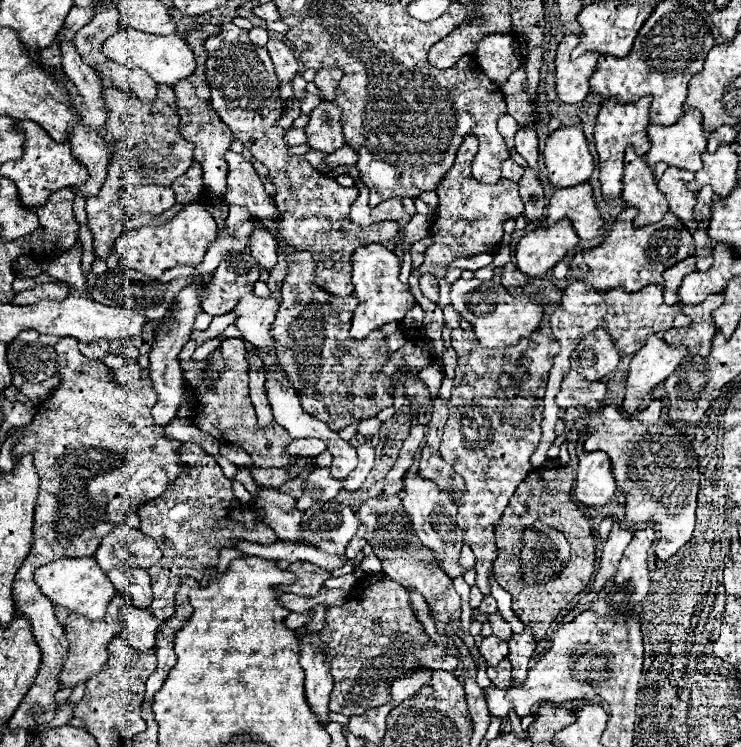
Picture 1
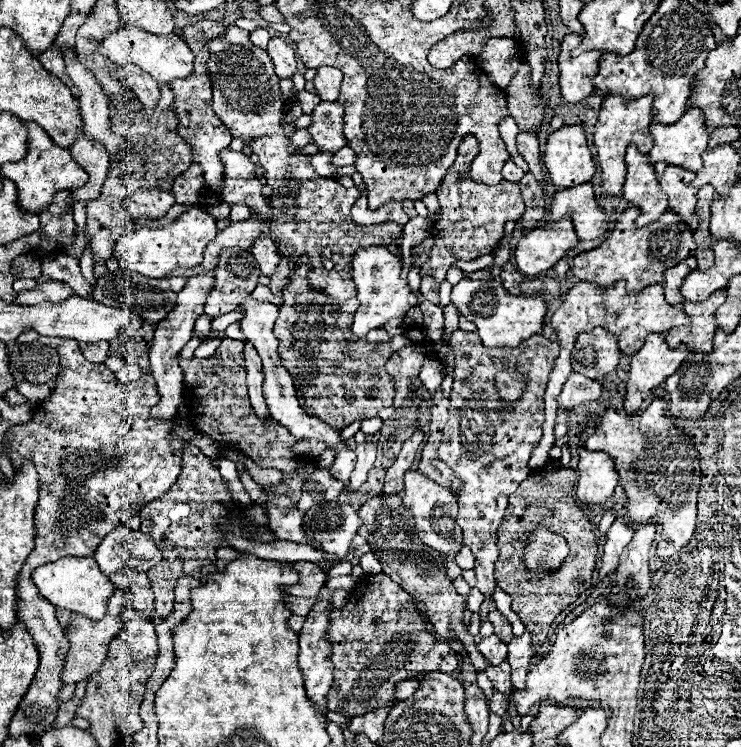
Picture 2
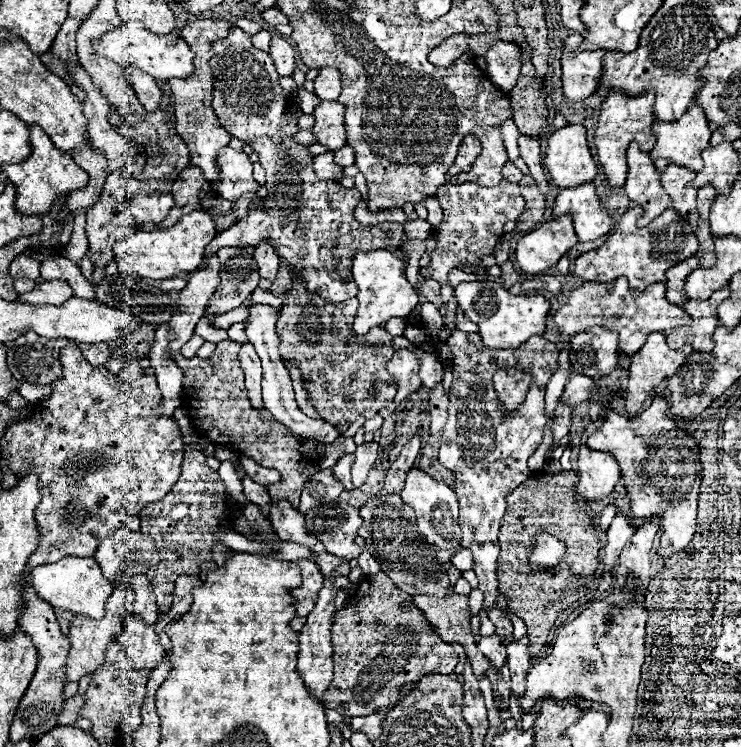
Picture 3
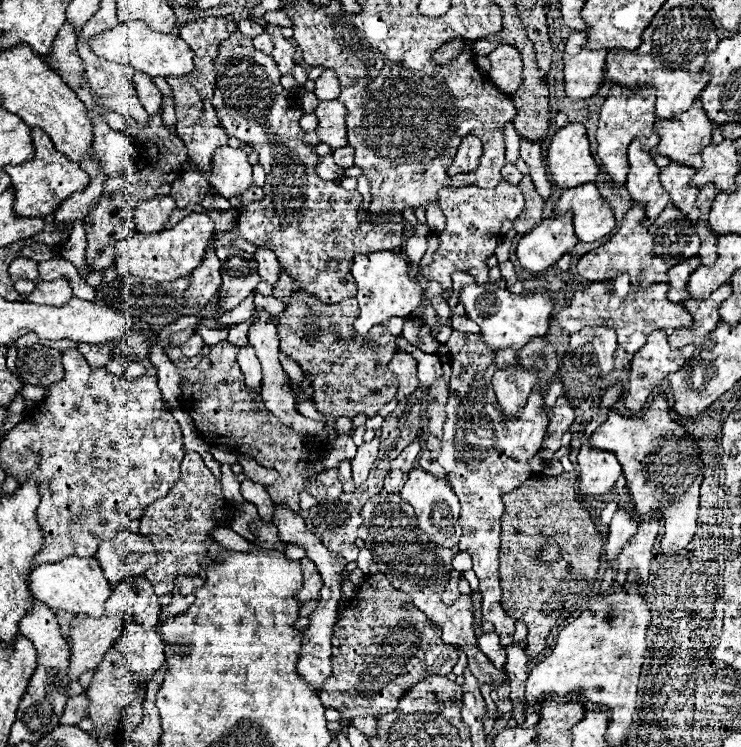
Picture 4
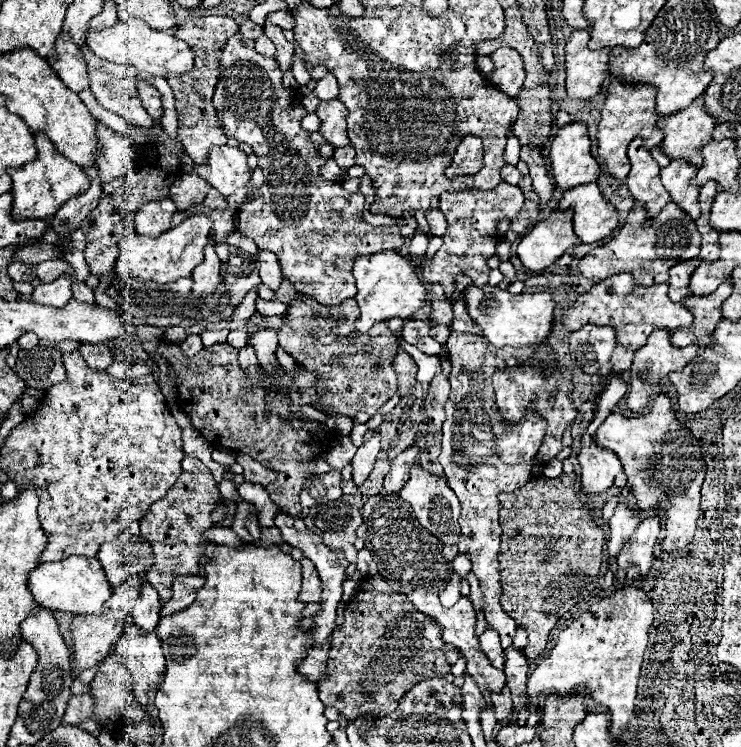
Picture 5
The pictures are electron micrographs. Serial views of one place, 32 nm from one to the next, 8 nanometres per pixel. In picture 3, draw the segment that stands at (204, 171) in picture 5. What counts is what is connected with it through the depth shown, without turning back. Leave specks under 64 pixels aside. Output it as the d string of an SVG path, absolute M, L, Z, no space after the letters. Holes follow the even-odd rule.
M230 146L220 148L216 154L216 164L218 178L214 180L214 186L222 198L238 200L244 192L258 190L258 184L252 178L252 162L242 150L234 150Z

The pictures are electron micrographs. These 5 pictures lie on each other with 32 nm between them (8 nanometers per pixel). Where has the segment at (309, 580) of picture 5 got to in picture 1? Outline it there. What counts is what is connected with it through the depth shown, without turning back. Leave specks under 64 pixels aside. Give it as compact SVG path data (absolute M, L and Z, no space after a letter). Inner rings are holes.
M294 562L290 564L288 570L296 574L296 584L282 586L280 590L288 594L296 594L296 596L306 596L306 598L316 596L318 590L324 586L324 582L330 578L328 570L310 562Z

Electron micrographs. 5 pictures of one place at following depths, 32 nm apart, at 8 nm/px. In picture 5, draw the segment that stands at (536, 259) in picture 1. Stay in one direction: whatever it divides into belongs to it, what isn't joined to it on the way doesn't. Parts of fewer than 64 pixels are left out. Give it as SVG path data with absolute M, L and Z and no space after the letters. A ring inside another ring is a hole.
M572 208L552 212L520 238L518 258L528 270L540 272L554 264L568 248L580 244L572 230Z

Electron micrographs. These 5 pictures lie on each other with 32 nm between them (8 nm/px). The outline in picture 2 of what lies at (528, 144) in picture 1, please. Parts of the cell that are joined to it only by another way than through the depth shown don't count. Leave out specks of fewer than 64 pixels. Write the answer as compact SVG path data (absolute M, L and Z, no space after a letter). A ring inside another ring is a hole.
M520 132L518 134L518 152L520 156L528 162L530 172L534 174L534 178L540 182L542 190L546 192L546 180L542 174L542 166L540 166L540 150L538 150L538 138L532 132Z

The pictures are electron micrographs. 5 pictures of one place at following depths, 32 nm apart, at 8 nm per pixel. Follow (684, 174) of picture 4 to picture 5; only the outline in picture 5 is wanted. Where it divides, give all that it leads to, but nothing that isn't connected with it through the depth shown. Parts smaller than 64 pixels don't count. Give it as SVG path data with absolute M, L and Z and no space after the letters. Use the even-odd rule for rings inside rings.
M672 158L670 164L664 166L660 172L662 184L668 188L672 202L680 204L680 208L688 212L694 220L700 216L700 206L698 206L700 186L690 182L692 176L696 176L696 172L698 168L682 158Z

